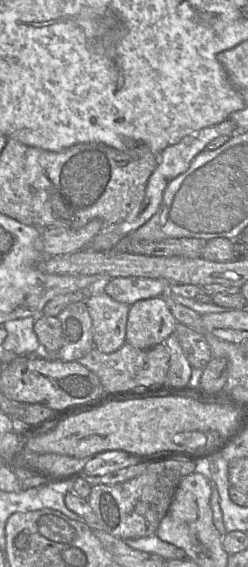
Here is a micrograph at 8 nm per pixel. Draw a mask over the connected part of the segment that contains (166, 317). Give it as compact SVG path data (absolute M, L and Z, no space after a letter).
M164 296L139 300L130 305L125 343L141 350L152 348L163 344L176 325Z

